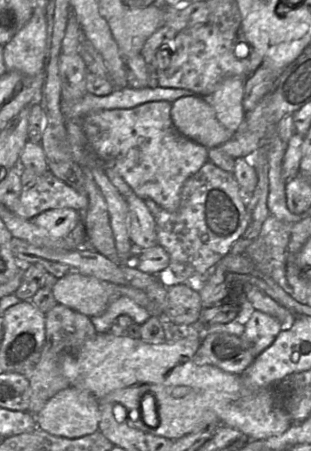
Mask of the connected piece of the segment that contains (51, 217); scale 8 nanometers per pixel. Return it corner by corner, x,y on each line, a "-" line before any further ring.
72,208
46,210
32,220
37,226
45,229
53,238
66,238
81,219
80,212

